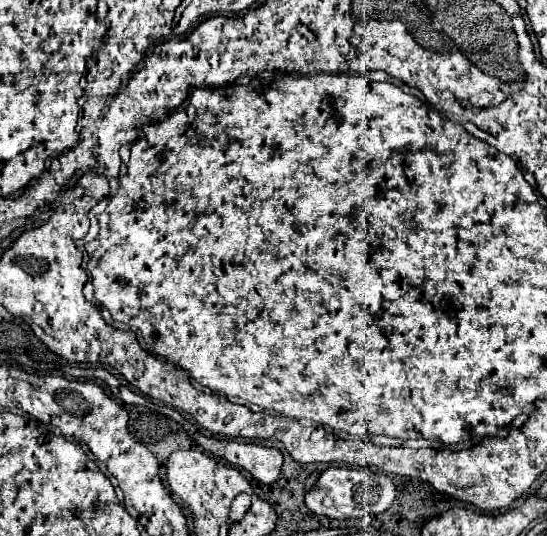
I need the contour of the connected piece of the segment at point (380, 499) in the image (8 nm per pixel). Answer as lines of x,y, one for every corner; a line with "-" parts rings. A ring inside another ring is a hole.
330,467
320,475
316,489
306,493
306,507
316,515
332,519
360,519
370,513
384,513
394,499
396,487
388,477
376,475
374,471
360,467

